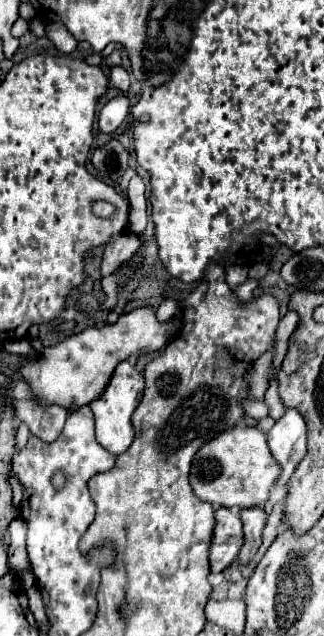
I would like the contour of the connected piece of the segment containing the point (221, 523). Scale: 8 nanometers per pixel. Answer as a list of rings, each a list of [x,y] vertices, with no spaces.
[[[217,508],[215,528],[209,546],[211,572],[223,572],[231,566],[243,546],[243,524],[239,514],[229,508]]]

